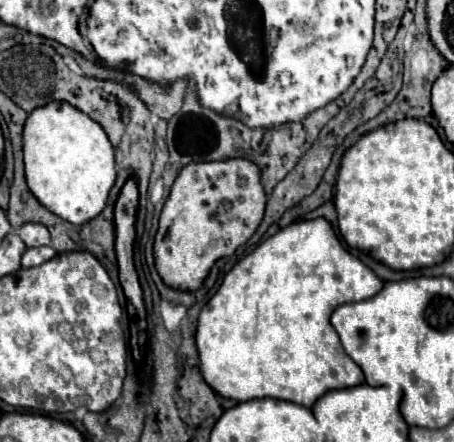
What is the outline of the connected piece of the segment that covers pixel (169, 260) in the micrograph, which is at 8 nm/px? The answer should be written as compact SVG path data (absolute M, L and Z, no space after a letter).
M248 158L192 162L174 180L154 240L156 268L168 286L200 288L212 264L232 254L256 232L266 210L262 170Z

